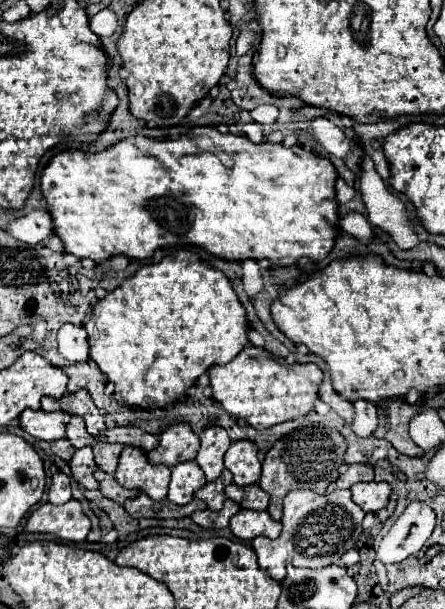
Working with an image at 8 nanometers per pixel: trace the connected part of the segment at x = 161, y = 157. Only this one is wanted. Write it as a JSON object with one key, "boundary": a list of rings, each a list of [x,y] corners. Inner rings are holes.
{"boundary":[[[217,130],[211,132],[210,138],[215,144],[213,152],[201,152],[201,150],[197,152],[195,142],[189,136],[181,136],[177,140],[157,140],[157,138],[147,138],[147,136],[135,134],[125,140],[119,140],[117,144],[113,144],[101,152],[81,152],[75,148],[75,150],[63,150],[63,152],[55,154],[41,172],[41,192],[47,200],[47,208],[53,218],[55,234],[61,238],[65,252],[75,254],[77,258],[91,258],[93,262],[103,262],[103,260],[117,256],[117,254],[143,260],[143,258],[149,258],[157,248],[177,246],[177,244],[195,244],[195,246],[205,248],[207,252],[211,252],[217,258],[235,260],[235,262],[241,262],[245,258],[253,258],[253,260],[269,258],[275,266],[293,266],[303,256],[307,256],[311,260],[323,260],[335,244],[337,218],[339,218],[337,202],[335,202],[337,172],[335,172],[333,164],[329,162],[329,158],[313,156],[311,152],[303,150],[297,144],[289,146],[289,148],[283,144],[271,144],[271,142],[255,144],[247,136],[222,134]]]}

